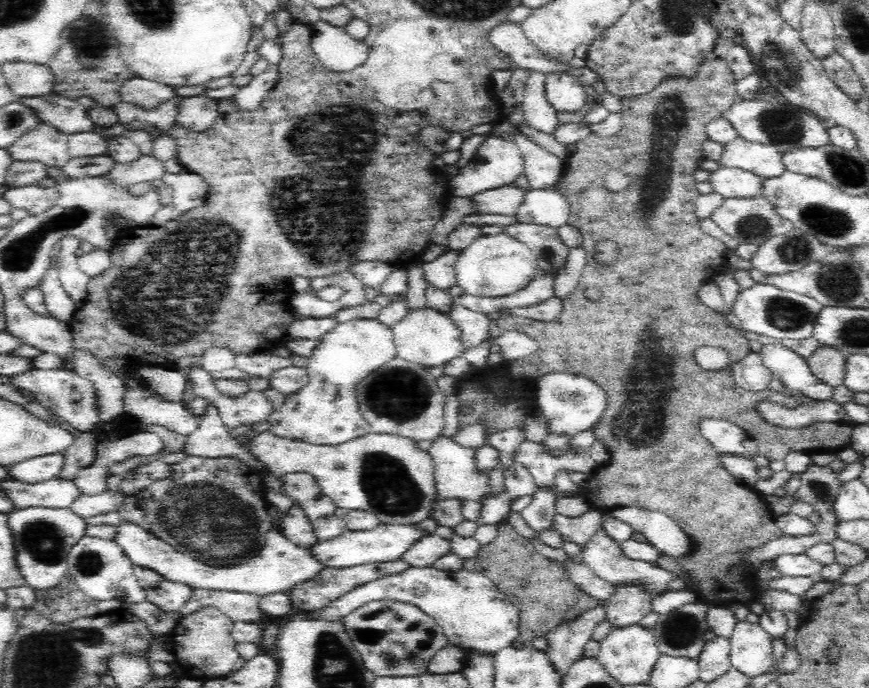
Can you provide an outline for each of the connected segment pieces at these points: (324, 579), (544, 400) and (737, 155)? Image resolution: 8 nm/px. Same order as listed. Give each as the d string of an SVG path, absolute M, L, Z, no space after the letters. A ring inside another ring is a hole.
M400 559L394 562L375 562L346 569L324 568L319 570L319 573L316 576L306 579L306 582L297 582L290 589L292 592L288 593L291 595L294 608L298 608L296 612L303 611L313 613L319 608L328 606L330 602L336 600L339 596L350 592L354 587L362 586L367 582L376 581L378 578L388 576L389 574L398 574L408 567L410 566L406 565L405 562Z
M563 372L540 376L538 382L535 382L534 396L539 410L546 417L549 434L570 439L580 432L593 428L607 401L605 392L593 380Z
M736 138L724 145L721 166L746 170L759 177L778 178L787 171L782 153L772 144L760 144Z

